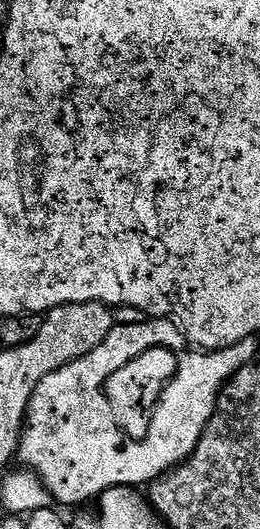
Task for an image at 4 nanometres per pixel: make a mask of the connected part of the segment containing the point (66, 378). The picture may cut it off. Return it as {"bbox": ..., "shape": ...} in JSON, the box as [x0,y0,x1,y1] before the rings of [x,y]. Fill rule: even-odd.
{"bbox":[16,342,244,507],"shape":[[[130,342],[126,346],[116,346],[106,354],[100,348],[92,348],[88,356],[80,356],[80,360],[72,360],[72,364],[64,364],[56,372],[44,376],[28,404],[16,458],[25,469],[42,481],[51,499],[55,503],[59,502],[59,507],[85,507],[93,503],[105,490],[117,486],[145,487],[186,461],[202,438],[208,420],[212,420],[219,392],[244,361],[243,355],[238,355],[239,351],[234,348],[213,352],[190,352],[194,354],[188,355],[187,358],[179,357],[174,386],[170,386],[170,390],[166,390],[166,398],[160,398],[156,404],[156,416],[152,428],[148,428],[148,440],[142,441],[142,446],[134,446],[134,442],[126,442],[126,438],[122,438],[122,434],[114,430],[114,421],[108,417],[108,412],[102,407],[100,400],[101,378],[106,378],[109,370],[115,370],[116,364],[131,358],[130,350]]]}

